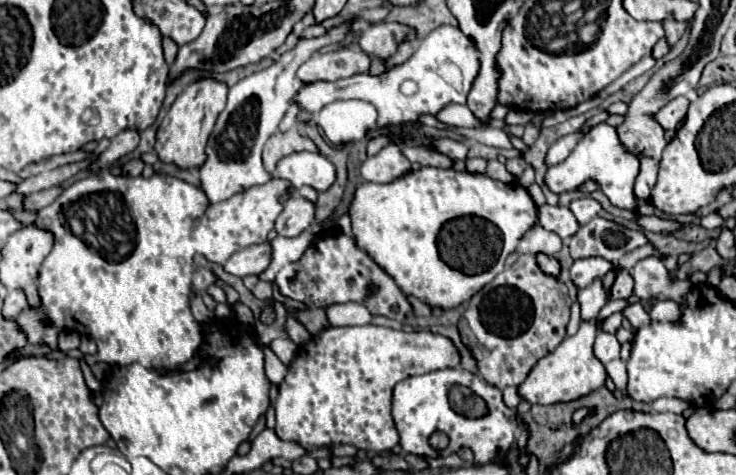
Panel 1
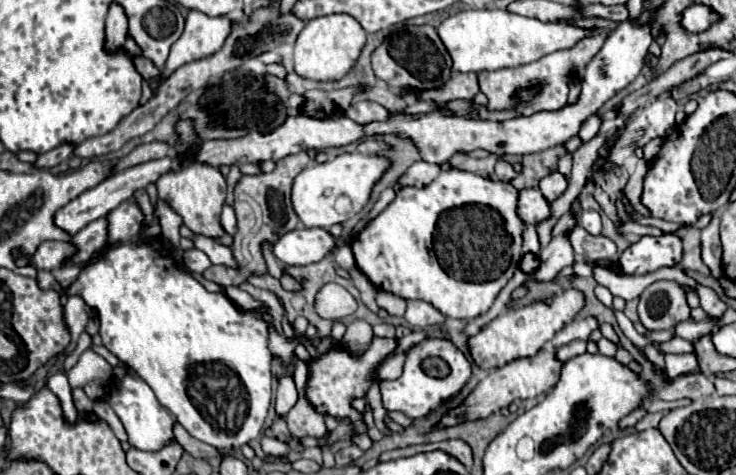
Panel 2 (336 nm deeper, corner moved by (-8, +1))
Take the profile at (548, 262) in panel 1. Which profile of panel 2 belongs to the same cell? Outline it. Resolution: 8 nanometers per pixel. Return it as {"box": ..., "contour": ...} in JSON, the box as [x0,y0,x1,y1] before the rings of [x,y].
{"box":[519,253,539,273],"contour":[[[525,253],[523,259],[521,259],[521,263],[519,263],[519,269],[523,273],[533,273],[537,267],[539,267],[539,259],[533,253]]]}

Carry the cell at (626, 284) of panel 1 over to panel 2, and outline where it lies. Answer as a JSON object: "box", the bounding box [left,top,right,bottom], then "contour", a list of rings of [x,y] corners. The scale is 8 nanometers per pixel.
{"box":[617,233,681,275],"contour":[[[663,233],[661,237],[641,237],[637,243],[629,245],[617,265],[623,275],[645,275],[661,267],[677,265],[681,257],[681,239],[677,235]]]}

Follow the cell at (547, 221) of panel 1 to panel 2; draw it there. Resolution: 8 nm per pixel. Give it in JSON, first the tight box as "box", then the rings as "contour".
{"box":[517,187,551,225],"contour":[[[533,187],[533,189],[521,189],[519,191],[517,215],[521,217],[523,223],[537,225],[539,221],[543,221],[543,217],[547,217],[547,213],[551,213],[549,203],[545,201],[545,197],[539,193],[537,187]]]}

